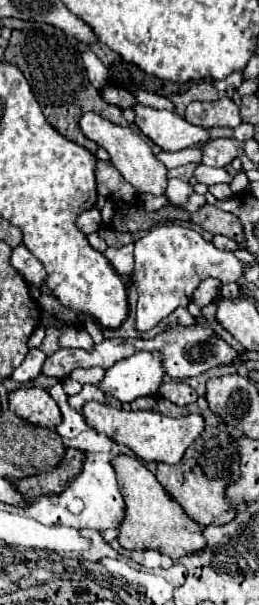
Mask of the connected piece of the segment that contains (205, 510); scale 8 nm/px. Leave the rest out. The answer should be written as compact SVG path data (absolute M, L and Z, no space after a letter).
M146 396L146 398L138 398L132 404L132 410L152 410L152 412L162 412L162 406L166 406L166 414L168 416L186 416L186 414L200 414L206 422L204 432L198 436L198 440L194 440L194 444L186 450L184 458L174 464L174 466L166 466L166 464L158 464L156 468L156 478L158 482L172 494L172 498L176 498L176 502L180 502L180 506L184 506L186 514L196 520L202 526L224 526L230 520L234 520L236 516L236 508L232 508L226 500L226 488L230 484L234 484L240 476L240 454L238 448L232 444L232 436L228 432L228 428L224 426L224 422L208 408L204 398L198 398L198 402L188 404L184 408L178 408L176 404L172 404L170 400L164 400L162 396Z

